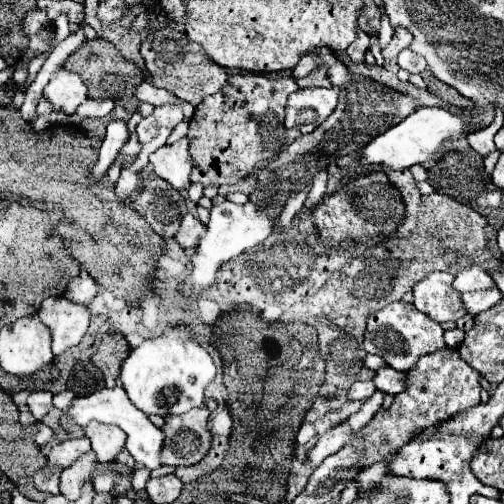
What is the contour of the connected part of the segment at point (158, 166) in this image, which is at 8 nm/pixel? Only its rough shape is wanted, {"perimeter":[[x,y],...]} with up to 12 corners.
{"perimeter":[[187,139],[149,157],[155,173],[175,189],[191,185]]}

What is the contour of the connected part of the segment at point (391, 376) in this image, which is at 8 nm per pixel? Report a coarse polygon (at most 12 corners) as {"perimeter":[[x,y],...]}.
{"perimeter":[[383,367],[373,383],[379,391],[397,395],[405,389],[407,375]]}

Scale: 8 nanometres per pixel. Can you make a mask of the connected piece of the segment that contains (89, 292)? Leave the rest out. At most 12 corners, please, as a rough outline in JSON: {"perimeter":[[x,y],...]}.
{"perimeter":[[75,281],[65,297],[89,305],[95,283]]}

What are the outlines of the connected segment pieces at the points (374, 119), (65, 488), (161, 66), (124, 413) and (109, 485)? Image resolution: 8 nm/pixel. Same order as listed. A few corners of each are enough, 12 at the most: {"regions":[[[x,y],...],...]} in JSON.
{"regions":[[[333,49],[303,53],[293,77],[327,67],[349,103],[257,173],[249,201],[287,205],[313,173],[419,109],[419,99],[351,75]],[[89,451],[61,473],[61,491],[69,499],[81,495],[81,485],[97,467]],[[173,29],[139,51],[153,83],[199,105],[225,69]],[[121,385],[75,397],[79,427],[119,425],[137,465],[161,467],[163,433]],[[114,472],[93,478],[97,493],[110,492],[114,486]]]}

